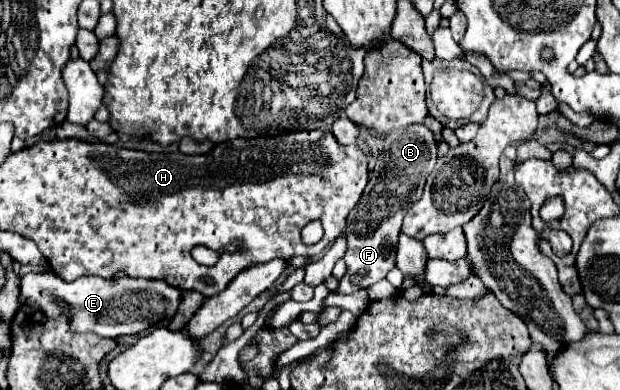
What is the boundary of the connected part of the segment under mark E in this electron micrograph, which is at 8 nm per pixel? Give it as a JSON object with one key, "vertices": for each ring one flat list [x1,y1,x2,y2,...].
{"vertices":[[28,272,20,280,20,298,18,298,18,302,20,302,20,306,28,304,28,306,44,312,48,318,62,316,62,306,60,304,66,304,68,306,68,324,70,324,72,332,76,332,76,334,94,332,94,334,98,334,102,338,118,338,118,336,126,336,126,334,140,334,148,326,160,324,166,318,172,318,176,314,178,304,180,304,180,296,182,296,182,292,176,290,174,286,168,286,164,280,130,278,130,276,104,280,100,276,82,276,82,278,74,280,74,282,66,282,60,276,56,276,54,272]]}

